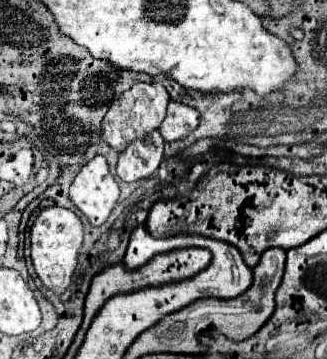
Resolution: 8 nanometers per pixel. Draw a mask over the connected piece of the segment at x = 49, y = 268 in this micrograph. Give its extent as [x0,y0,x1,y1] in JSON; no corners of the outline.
[30,207,84,293]

